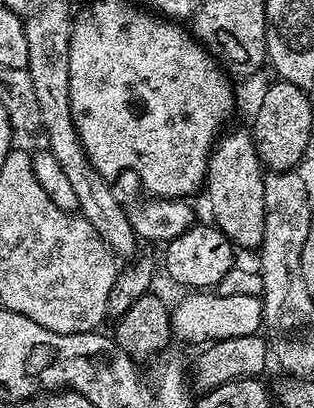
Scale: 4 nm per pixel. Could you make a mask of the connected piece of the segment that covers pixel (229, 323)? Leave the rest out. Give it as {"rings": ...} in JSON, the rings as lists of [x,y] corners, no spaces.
{"rings":[[[193,290],[171,308],[173,336],[190,340],[196,346],[205,346],[214,340],[256,336],[262,331],[265,315],[261,309],[260,296],[234,294],[224,296],[215,290]]]}

